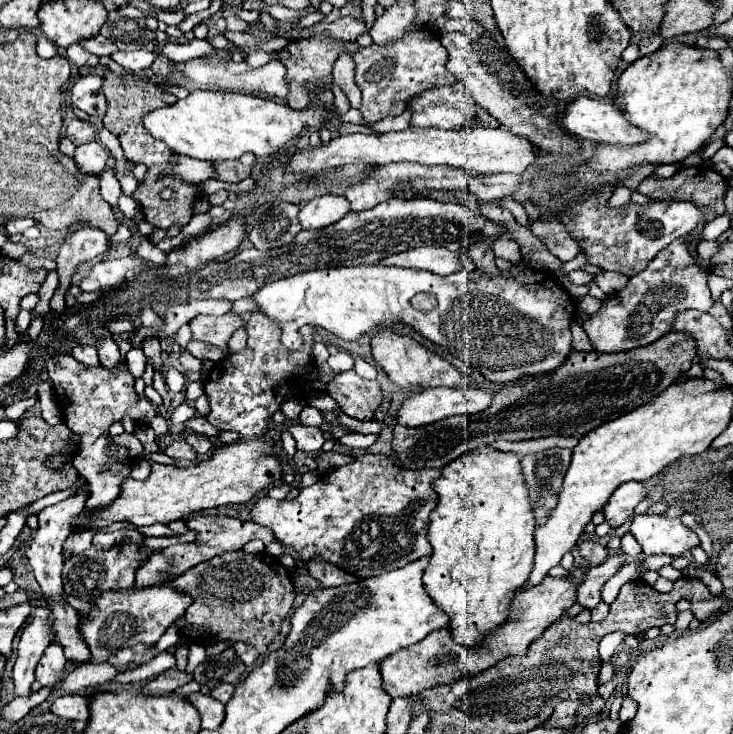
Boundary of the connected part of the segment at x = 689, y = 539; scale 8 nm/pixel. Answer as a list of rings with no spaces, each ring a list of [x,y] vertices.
[[[664,514],[634,516],[630,534],[642,546],[644,554],[682,556],[692,546],[700,544],[698,536],[686,528],[680,518],[668,518]]]

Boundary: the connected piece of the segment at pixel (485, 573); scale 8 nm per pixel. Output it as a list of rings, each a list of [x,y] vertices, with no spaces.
[[[480,446],[446,464],[432,488],[438,494],[438,506],[430,514],[428,540],[434,550],[430,564],[424,570],[424,586],[434,602],[450,616],[454,638],[466,648],[472,648],[482,634],[506,620],[508,606],[516,590],[528,580],[532,570],[536,520],[532,516],[528,486],[524,484],[524,474],[520,468],[520,454]]]

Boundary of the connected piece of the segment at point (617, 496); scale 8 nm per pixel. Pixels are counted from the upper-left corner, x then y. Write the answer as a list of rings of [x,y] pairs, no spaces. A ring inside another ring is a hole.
[[[626,482],[622,484],[612,496],[610,500],[606,502],[604,506],[604,516],[606,516],[606,522],[612,526],[612,528],[618,528],[622,526],[632,514],[634,514],[634,508],[646,498],[646,488],[642,482]]]

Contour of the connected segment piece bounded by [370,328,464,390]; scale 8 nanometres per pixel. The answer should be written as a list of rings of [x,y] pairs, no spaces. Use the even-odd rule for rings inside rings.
[[[382,328],[376,336],[372,336],[370,346],[372,346],[372,356],[374,356],[376,364],[382,366],[384,372],[388,374],[388,378],[402,388],[424,390],[424,388],[432,388],[432,386],[454,386],[454,388],[464,386],[462,374],[450,362],[446,362],[442,356],[428,350],[426,346],[418,344],[414,338],[396,334],[392,328]]]

